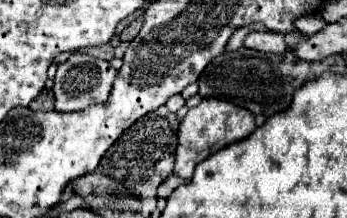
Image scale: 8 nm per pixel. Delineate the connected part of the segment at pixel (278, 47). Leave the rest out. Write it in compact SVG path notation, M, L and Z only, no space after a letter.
M250 32L244 40L244 46L260 52L274 52L274 54L286 52L284 34L274 34L274 32Z

